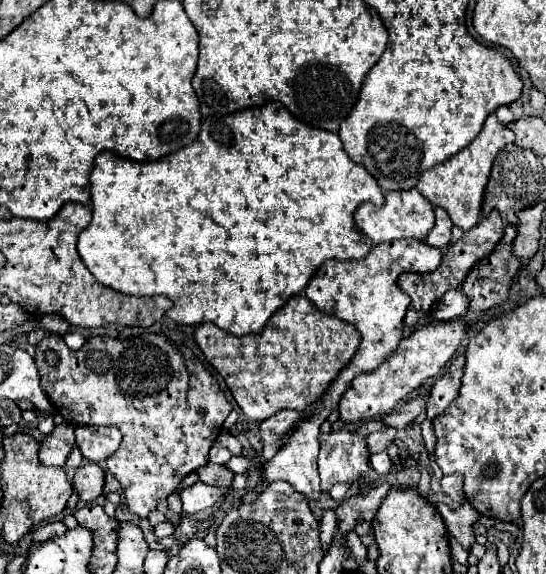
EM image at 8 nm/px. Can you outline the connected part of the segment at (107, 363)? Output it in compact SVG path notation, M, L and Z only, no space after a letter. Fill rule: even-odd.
M51 334L37 344L35 362L47 398L67 422L115 424L123 432L123 444L119 446L119 452L115 452L115 456L107 460L107 470L113 472L113 476L123 486L127 508L143 518L147 518L147 514L155 510L155 504L159 500L165 500L177 490L183 476L209 462L209 448L213 446L225 418L231 412L231 404L227 402L225 392L211 376L211 372L201 366L197 372L189 374L185 356L161 334L143 334L127 340L95 336L81 350L69 350L61 336ZM45 352L55 352L59 356L59 362L55 366L49 366L49 362L45 360Z

